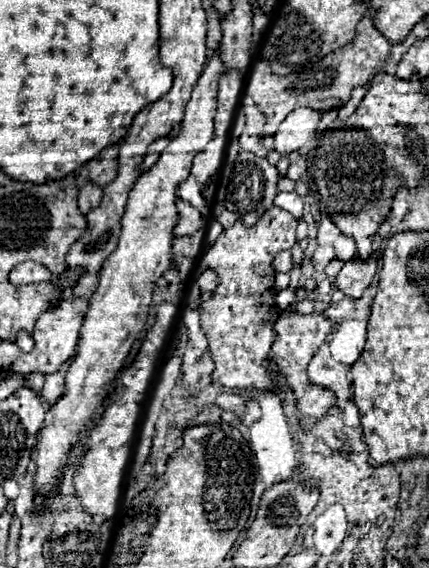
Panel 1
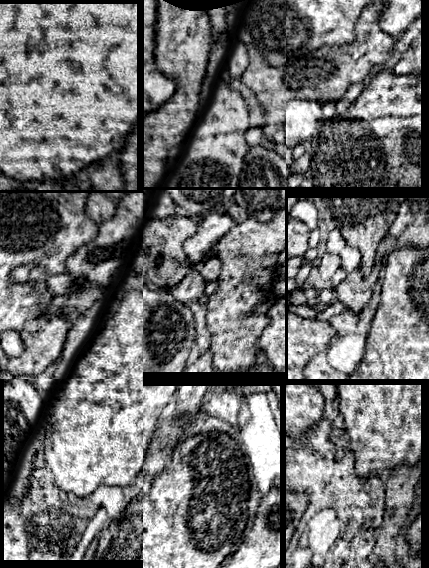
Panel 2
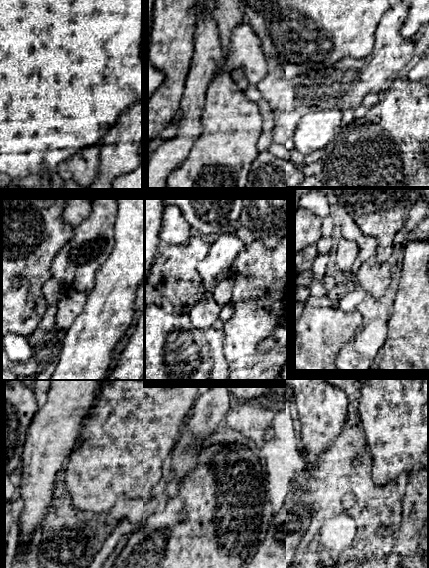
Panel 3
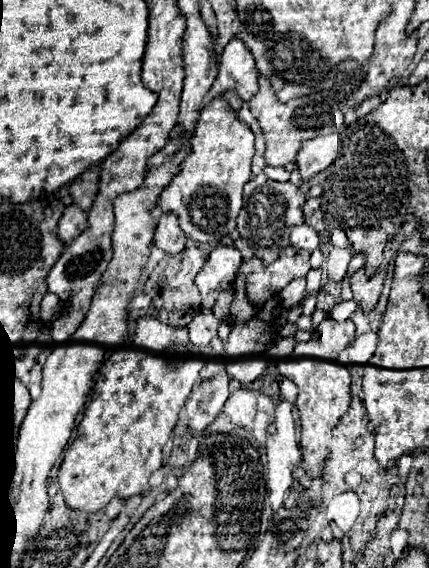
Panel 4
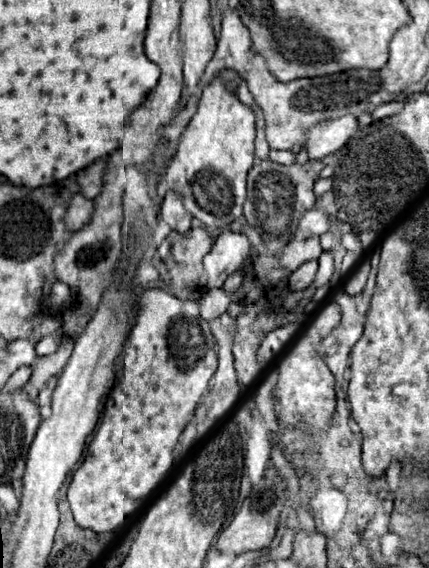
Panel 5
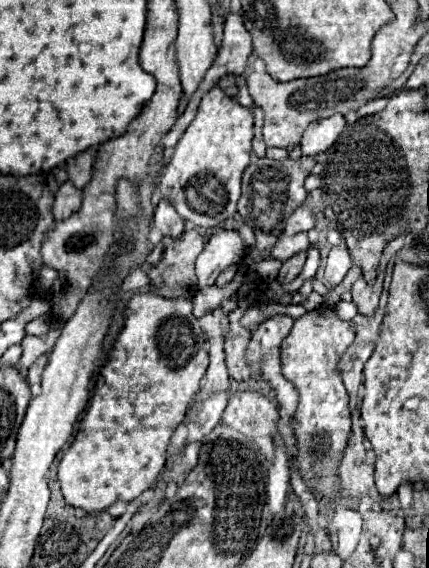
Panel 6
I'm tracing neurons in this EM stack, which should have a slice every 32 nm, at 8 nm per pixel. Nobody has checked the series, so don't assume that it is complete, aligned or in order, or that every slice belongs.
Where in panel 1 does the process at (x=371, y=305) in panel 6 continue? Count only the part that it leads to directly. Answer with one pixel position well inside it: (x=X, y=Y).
(x=354, y=279)

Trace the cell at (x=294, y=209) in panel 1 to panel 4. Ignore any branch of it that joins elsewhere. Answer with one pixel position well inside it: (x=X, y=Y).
(x=303, y=237)

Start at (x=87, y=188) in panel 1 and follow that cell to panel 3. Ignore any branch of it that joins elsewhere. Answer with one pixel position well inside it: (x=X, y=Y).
(x=78, y=209)

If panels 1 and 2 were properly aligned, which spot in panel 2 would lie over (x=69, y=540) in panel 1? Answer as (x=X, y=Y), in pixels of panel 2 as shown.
(x=49, y=515)

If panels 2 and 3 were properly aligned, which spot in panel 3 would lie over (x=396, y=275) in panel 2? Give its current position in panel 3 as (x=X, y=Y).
(x=415, y=258)

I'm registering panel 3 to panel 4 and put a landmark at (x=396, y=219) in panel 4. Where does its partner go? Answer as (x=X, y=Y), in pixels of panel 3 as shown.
(x=404, y=209)

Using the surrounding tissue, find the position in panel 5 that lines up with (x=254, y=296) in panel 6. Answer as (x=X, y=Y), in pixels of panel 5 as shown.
(x=263, y=303)

